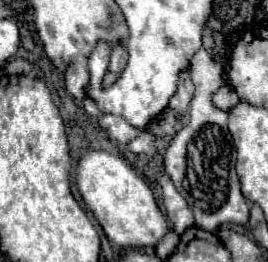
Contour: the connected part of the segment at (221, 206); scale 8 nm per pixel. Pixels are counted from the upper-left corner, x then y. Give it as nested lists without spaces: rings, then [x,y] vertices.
[[[200,48],[190,60],[190,76],[196,86],[190,102],[190,116],[166,148],[164,168],[166,174],[174,180],[176,190],[192,208],[196,226],[214,232],[224,222],[246,222],[250,206],[242,196],[240,180],[234,168],[236,146],[228,130],[228,114],[212,104],[212,94],[216,88],[224,86],[224,66],[216,62],[204,48]]]

